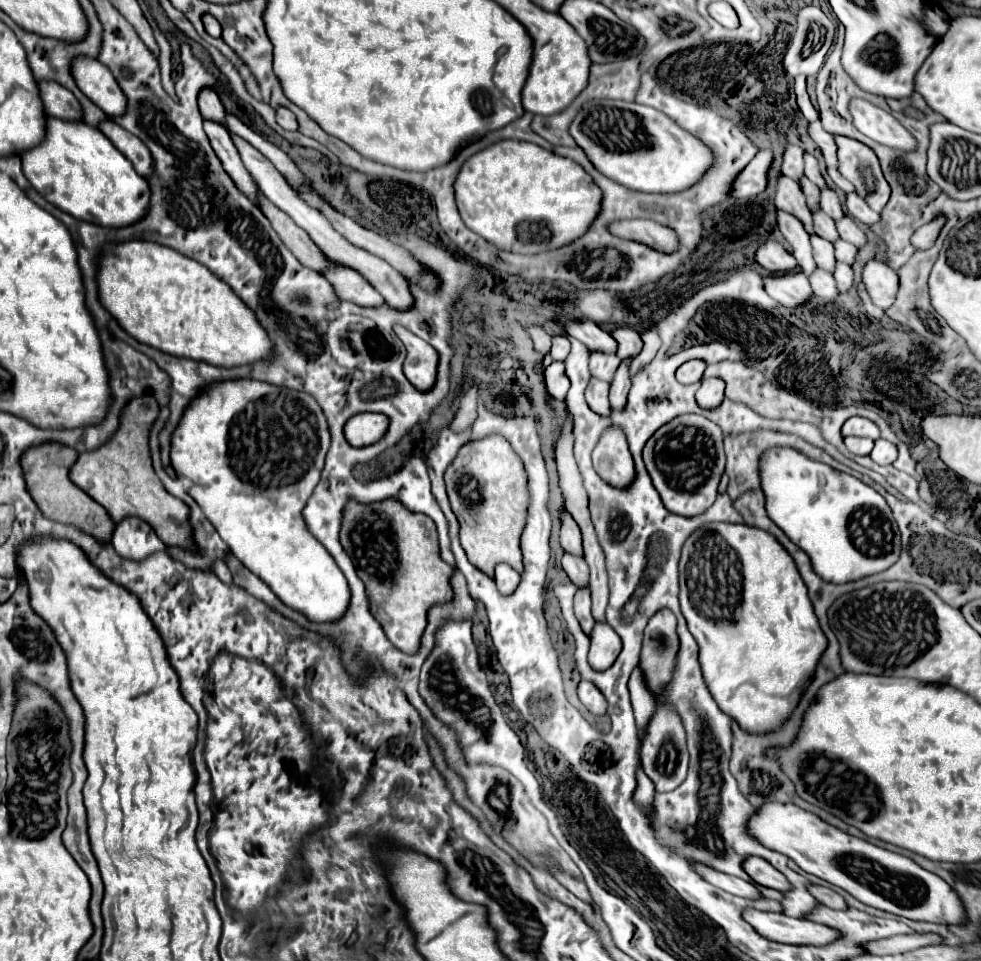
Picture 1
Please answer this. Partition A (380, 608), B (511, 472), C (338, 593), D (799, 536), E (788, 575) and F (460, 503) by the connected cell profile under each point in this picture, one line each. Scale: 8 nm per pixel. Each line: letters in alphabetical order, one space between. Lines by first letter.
A
B F
C
D
E

